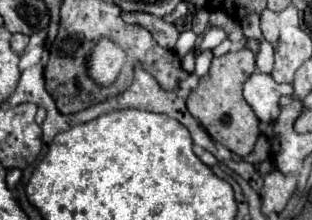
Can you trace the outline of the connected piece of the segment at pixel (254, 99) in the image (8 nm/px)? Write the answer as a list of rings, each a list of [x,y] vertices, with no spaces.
[[[258,71],[244,85],[244,99],[254,109],[258,119],[268,125],[274,125],[280,115],[280,105],[278,105],[280,97],[292,93],[294,93],[292,85],[280,85],[270,75]]]

